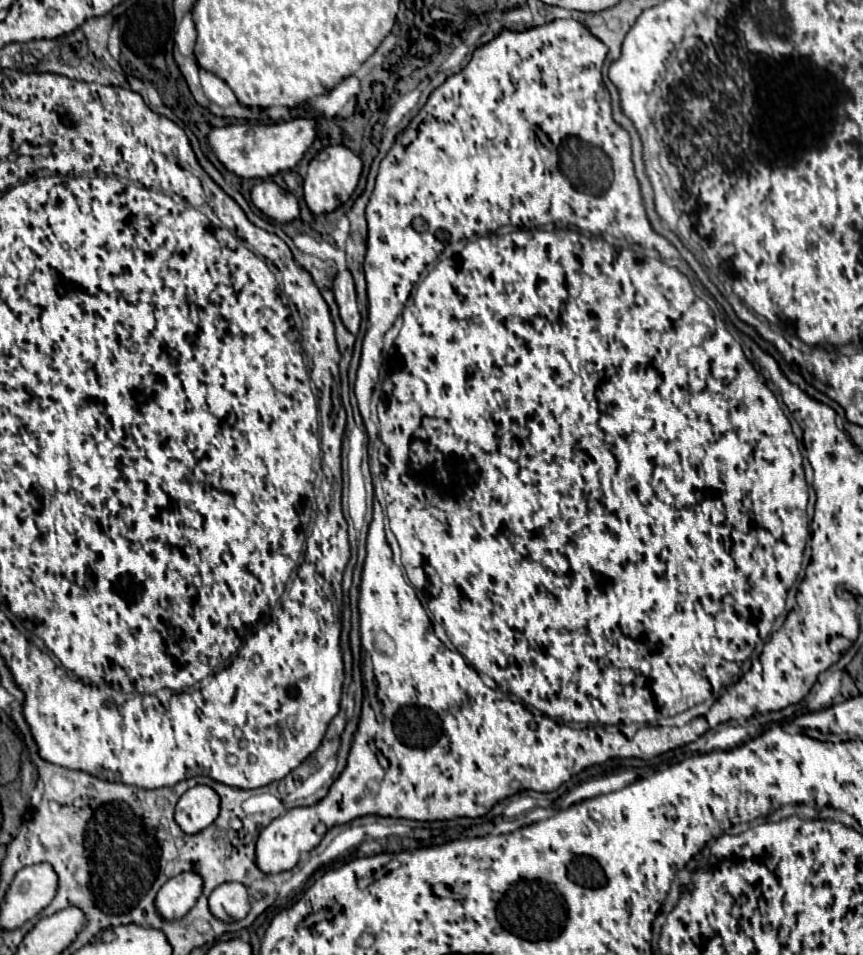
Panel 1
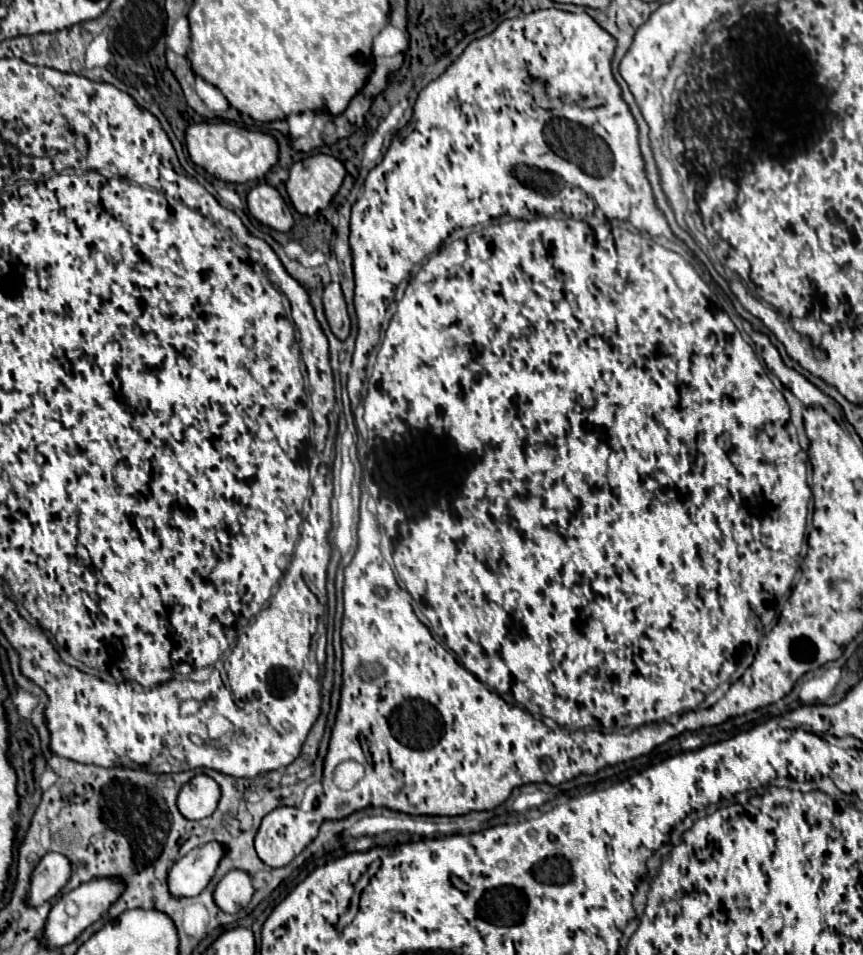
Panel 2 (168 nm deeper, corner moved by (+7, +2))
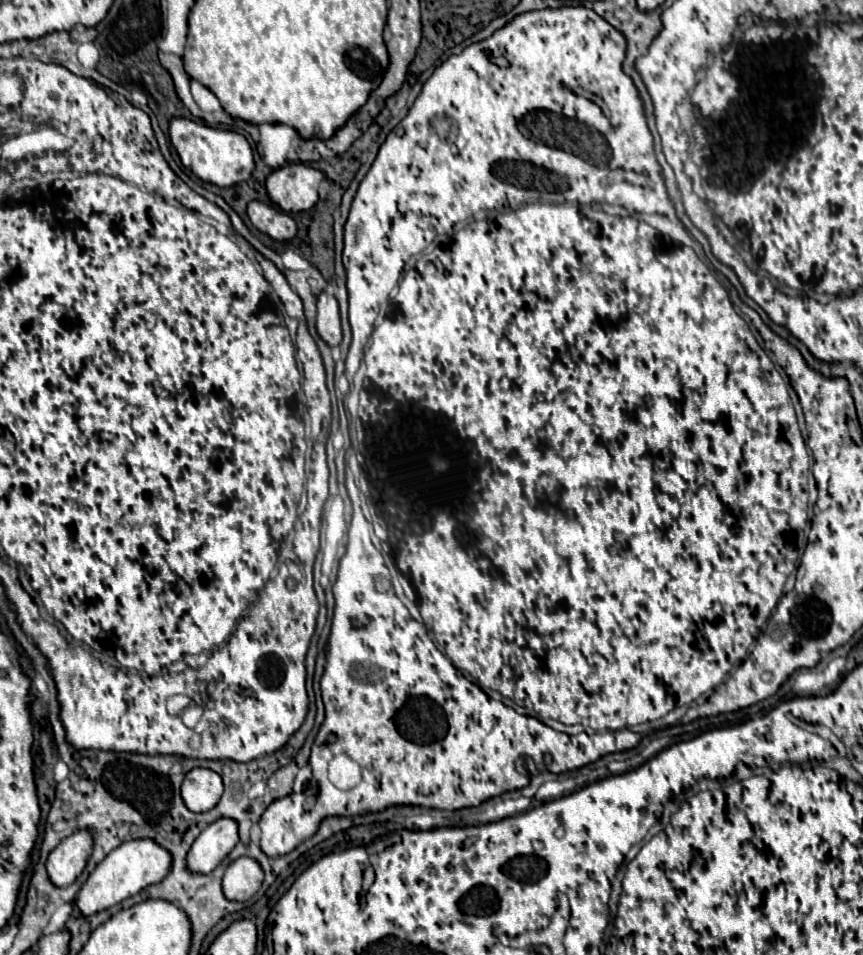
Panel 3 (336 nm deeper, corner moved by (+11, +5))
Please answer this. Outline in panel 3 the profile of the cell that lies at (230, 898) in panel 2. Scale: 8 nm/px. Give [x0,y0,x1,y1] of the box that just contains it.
[222,857,264,901]

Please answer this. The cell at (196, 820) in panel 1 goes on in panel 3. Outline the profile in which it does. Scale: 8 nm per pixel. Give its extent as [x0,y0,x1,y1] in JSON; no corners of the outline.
[182,769,222,813]

